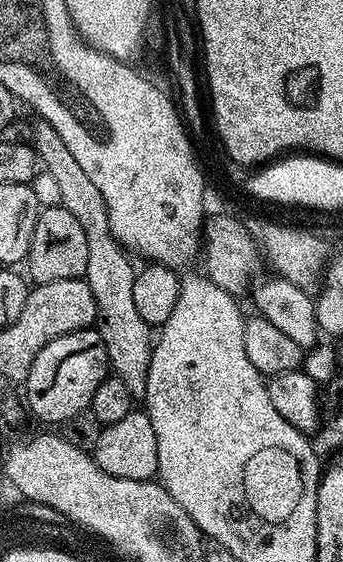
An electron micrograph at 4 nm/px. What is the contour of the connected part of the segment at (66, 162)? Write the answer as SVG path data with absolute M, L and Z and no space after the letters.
M38 118L33 122L35 124L32 147L41 167L44 172L46 168L47 174L50 175L50 180L62 199L59 200L61 207L76 217L76 222L80 222L84 234L88 237L88 266L84 278L92 290L92 298L96 298L96 330L102 335L109 367L113 375L118 376L124 382L124 386L128 386L135 398L145 397L152 351L152 328L144 322L144 318L140 318L140 313L132 302L132 282L136 264L130 261L131 253L123 248L122 243L112 234L105 198L88 179L88 174L84 174L84 169L76 163L76 158L72 158L68 146L64 146L63 140L60 139L60 134L56 134L56 130L46 120Z

